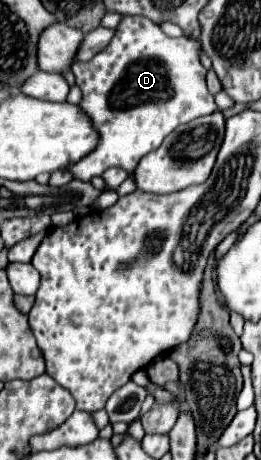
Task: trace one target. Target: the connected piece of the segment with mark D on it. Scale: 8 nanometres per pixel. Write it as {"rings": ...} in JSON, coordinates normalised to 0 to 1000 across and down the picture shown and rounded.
{"rings":[[[471,35],[425,96],[387,117],[372,117],[341,135],[287,135],[272,152],[318,200],[310,235],[349,252],[364,278],[387,291],[387,304],[349,335],[333,335],[318,348],[264,361],[280,383],[318,396],[341,396],[349,387],[387,383],[410,365],[433,365],[433,361],[510,378],[533,348],[556,335],[609,322],[655,283],[762,252],[824,243],[831,230],[816,209],[793,200],[793,183],[785,183],[793,152],[778,148],[762,117],[770,117],[762,87],[739,87],[716,78],[648,83],[617,70],[609,52],[548,35]]]}

